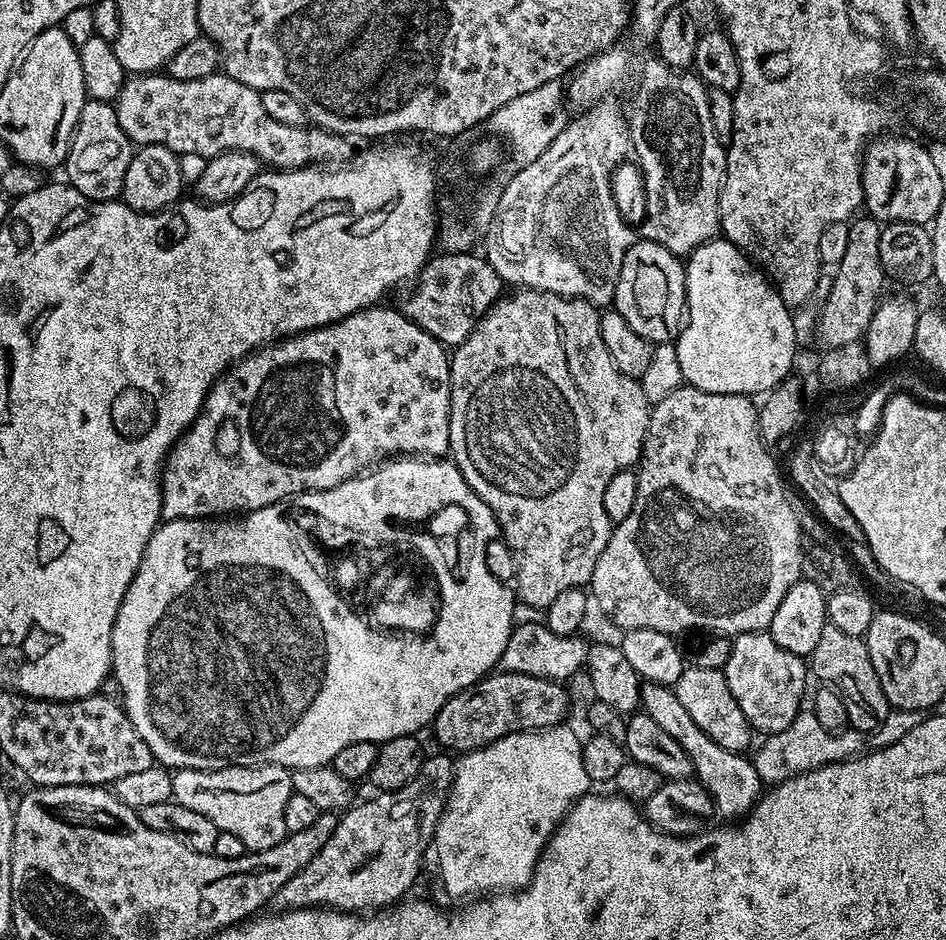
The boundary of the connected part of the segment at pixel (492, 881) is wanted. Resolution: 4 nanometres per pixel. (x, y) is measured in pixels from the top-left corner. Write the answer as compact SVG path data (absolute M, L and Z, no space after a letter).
M568 727L515 732L498 738L485 748L463 753L455 761L452 789L434 837L440 880L454 899L464 902L469 898L483 898L489 894L519 890L532 880L536 863L540 861L544 847L552 839L557 824L590 787L586 766L582 766L584 746L581 737L576 737L575 730Z

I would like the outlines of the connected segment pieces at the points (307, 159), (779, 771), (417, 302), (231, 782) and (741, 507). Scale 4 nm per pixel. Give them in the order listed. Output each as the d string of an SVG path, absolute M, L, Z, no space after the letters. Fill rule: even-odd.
M132 74L125 79L114 107L118 114L118 126L122 126L124 133L136 146L157 144L166 146L177 154L202 154L207 157L223 152L249 152L261 165L271 166L276 170L320 166L349 155L349 141L345 137L330 133L325 128L285 126L283 122L277 122L270 118L270 114L266 114L260 93L255 88L223 74L198 78L194 82L182 82L167 74Z
M892 708L884 721L872 733L859 732L851 726L845 726L839 731L832 731L822 726L811 710L802 710L786 726L786 730L774 732L763 737L760 749L751 753L750 759L754 770L758 770L758 778L768 786L781 784L792 776L801 776L803 772L813 772L827 764L841 764L843 760L854 760L857 756L864 755L869 749L875 750L894 746L898 738L906 738L910 730L920 723L922 719L919 712L907 712L901 708Z
M444 250L441 256L433 255L420 275L415 277L412 293L398 304L399 311L410 322L429 332L445 346L466 342L478 322L496 305L506 285L500 275L483 256L463 250Z
M280 764L215 770L177 768L172 772L172 800L210 818L219 832L235 834L248 852L270 850L288 835L286 802L292 794L292 773Z
M691 386L675 388L666 398L651 405L648 418L648 433L644 439L644 450L638 465L638 499L634 501L634 510L630 518L612 529L612 536L606 542L606 550L594 566L590 581L590 596L596 604L620 627L662 630L669 634L680 634L685 630L711 630L721 634L739 634L742 632L762 632L768 629L778 610L778 602L786 598L786 590L802 578L802 531L796 517L793 501L788 501L784 493L784 484L780 481L780 468L771 456L769 445L760 436L760 427L756 417L757 405L747 396L738 394L710 394Z

